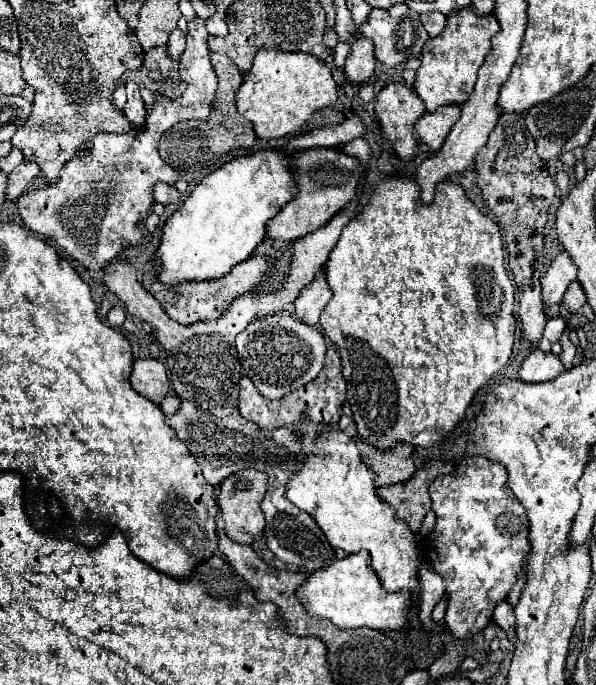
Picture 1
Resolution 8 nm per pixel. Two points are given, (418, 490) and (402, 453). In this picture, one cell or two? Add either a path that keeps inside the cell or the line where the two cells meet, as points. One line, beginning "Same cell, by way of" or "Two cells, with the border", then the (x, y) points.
Two cells, with the border (377, 488), (404, 483), (404, 481), (411, 479), (416, 471)

